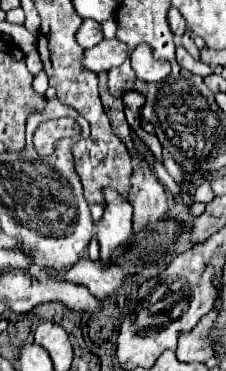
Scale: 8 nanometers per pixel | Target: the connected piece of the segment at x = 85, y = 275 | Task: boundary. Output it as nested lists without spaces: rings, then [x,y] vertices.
[[[83,258],[69,272],[65,272],[65,278],[75,284],[87,286],[99,300],[105,300],[121,290],[127,276],[119,266],[105,268],[101,266],[101,262],[91,262],[89,258]]]

